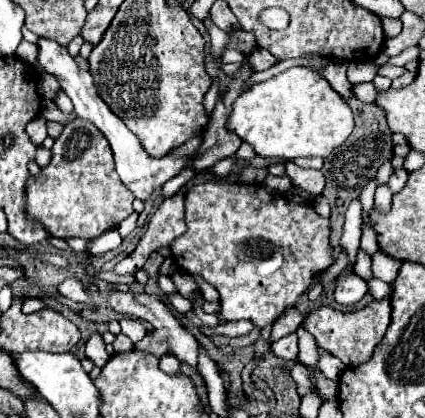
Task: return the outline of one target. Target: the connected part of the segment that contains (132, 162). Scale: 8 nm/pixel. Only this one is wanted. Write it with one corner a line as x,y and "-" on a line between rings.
41,38
41,40
37,42
37,46
39,46
39,62
37,62
37,66
43,68
43,72
53,74
53,76
59,80
63,92
73,100
75,114
77,114
79,118
85,118
85,120
93,122
93,124
101,130
101,134
109,140
111,150
113,150
113,154
115,154
117,174
119,174
121,182
133,192
135,198
147,200
157,188
161,188
167,180
171,180
173,176
177,176
177,174
183,170
183,164
187,162
187,158
197,152
197,148
199,148
199,144
201,144
201,138
193,138
193,140
185,142
183,146
179,146
179,148
175,148
171,154
167,154
165,158
147,156
147,152
145,152
145,148
141,146
139,138
137,138
137,136
123,124
123,120
121,120
117,114
113,114
113,112
109,110
109,106
97,96
97,90
95,90
95,86
93,86
91,74
89,74
87,70
81,70
81,68
75,64
75,60
73,60
73,56
67,52
67,48
61,46
61,44
57,44
55,40
47,40
47,38

